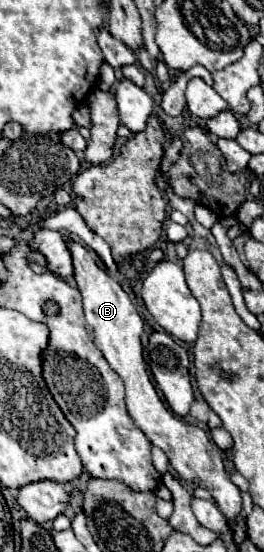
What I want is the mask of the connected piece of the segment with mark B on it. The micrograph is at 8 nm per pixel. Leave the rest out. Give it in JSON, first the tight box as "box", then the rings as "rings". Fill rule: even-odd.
{"box":[67,239,241,529],"rings":[[[73,239],[67,241],[69,251],[73,257],[73,269],[75,269],[75,281],[77,289],[81,291],[83,297],[83,307],[85,307],[85,317],[87,323],[93,327],[95,333],[95,343],[103,351],[105,359],[109,365],[117,371],[117,375],[125,383],[125,403],[131,419],[141,427],[141,431],[147,435],[147,439],[161,447],[165,455],[169,457],[171,467],[179,473],[181,479],[193,481],[199,487],[207,487],[215,503],[219,505],[221,513],[229,521],[231,529],[237,529],[237,517],[241,513],[241,491],[235,487],[231,477],[225,471],[219,447],[215,447],[213,441],[205,435],[203,429],[197,425],[189,425],[181,421],[181,417],[173,415],[159,399],[149,375],[147,375],[147,365],[143,359],[143,345],[141,345],[141,335],[143,335],[143,321],[131,303],[129,295],[121,289],[121,285],[111,279],[103,269],[97,267],[95,263],[95,251],[87,249],[81,243],[75,243]]]}

